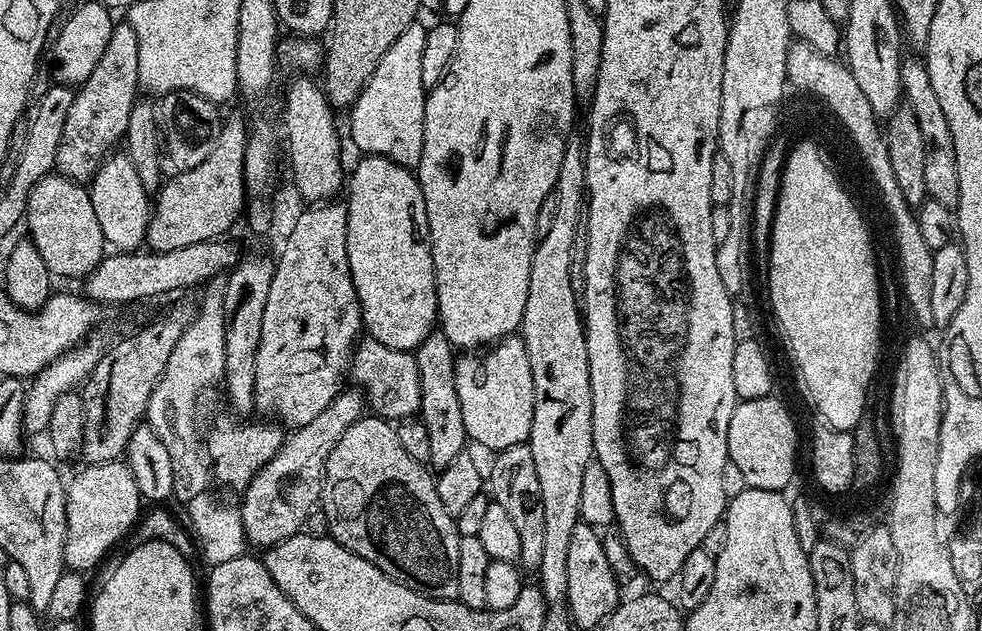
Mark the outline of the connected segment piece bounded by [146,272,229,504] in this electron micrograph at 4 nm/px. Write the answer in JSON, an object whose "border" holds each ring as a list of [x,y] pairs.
{"border":[[[223,272],[216,274],[202,286],[199,314],[191,319],[181,338],[178,338],[147,402],[146,422],[158,434],[162,446],[169,451],[174,473],[172,493],[175,501],[180,501],[180,504],[186,504],[198,494],[206,492],[209,482],[212,482],[212,460],[203,431],[200,432],[198,406],[200,395],[210,382],[219,381],[224,374],[227,320],[225,298],[228,282],[228,272]]]}

